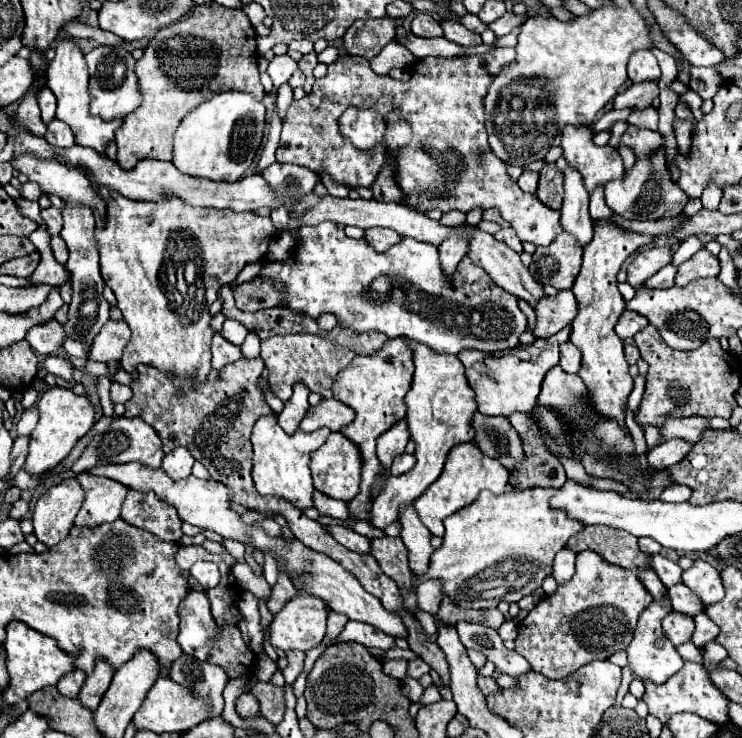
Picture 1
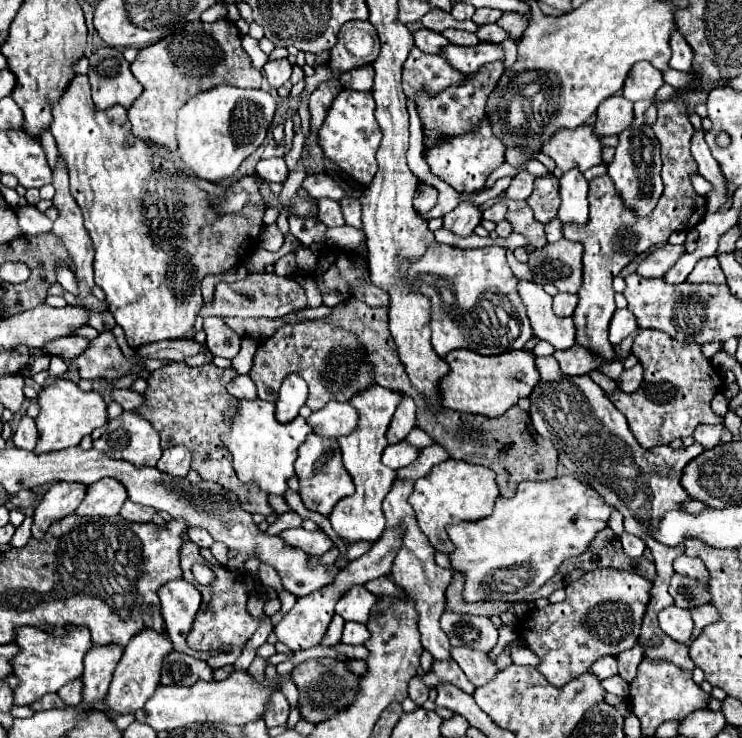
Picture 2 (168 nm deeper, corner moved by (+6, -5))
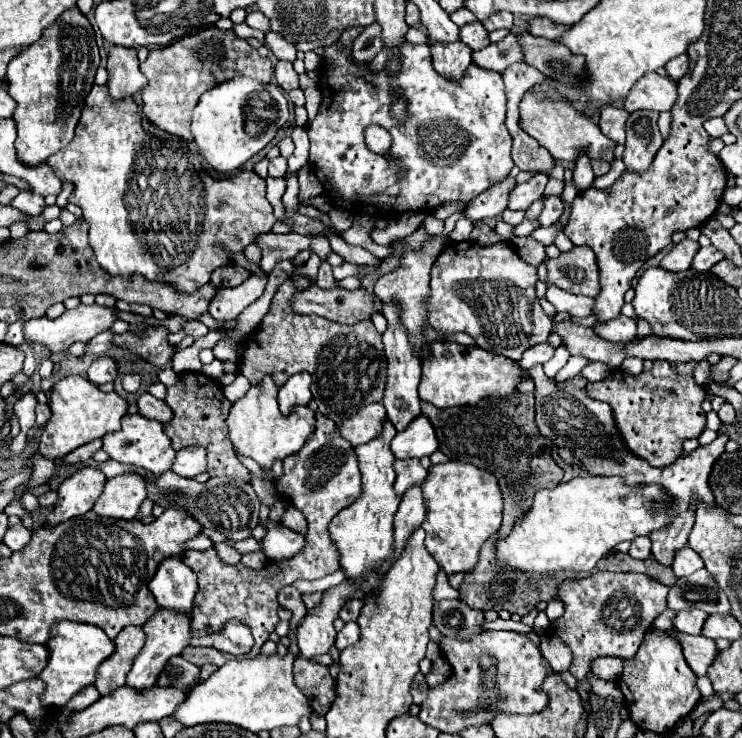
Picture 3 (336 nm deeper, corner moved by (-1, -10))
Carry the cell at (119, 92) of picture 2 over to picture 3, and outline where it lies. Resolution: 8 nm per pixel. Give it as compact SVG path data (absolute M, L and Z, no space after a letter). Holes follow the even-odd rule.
M112 47L108 55L108 93L114 99L136 97L146 87L146 77L138 69L136 51L128 47Z

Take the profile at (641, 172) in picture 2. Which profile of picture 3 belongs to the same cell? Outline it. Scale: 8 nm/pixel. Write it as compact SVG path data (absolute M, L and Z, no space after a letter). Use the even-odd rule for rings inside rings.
M634 111L626 123L626 151L622 161L628 173L644 173L662 147L658 111Z

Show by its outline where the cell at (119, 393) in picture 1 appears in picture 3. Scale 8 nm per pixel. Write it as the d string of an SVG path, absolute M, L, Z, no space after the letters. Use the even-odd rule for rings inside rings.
M142 393L138 397L136 405L138 405L138 413L148 417L148 419L156 419L160 423L168 423L172 419L170 407L164 401L160 401L154 395L150 395L150 393Z

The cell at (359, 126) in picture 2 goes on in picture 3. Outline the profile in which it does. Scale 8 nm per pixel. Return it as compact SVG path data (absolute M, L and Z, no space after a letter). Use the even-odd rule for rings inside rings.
M404 43L402 55L404 65L394 79L388 79L384 71L374 73L368 65L356 65L352 61L350 49L340 51L336 45L324 47L324 63L320 67L318 81L322 91L322 105L316 119L306 125L310 135L310 163L332 203L354 213L396 217L408 211L434 211L436 207L450 201L470 203L482 191L506 179L514 167L510 157L512 137L504 125L506 95L502 75L472 63L460 81L450 81L434 71L428 45ZM392 95L404 95L408 99L408 117L404 121L390 117ZM372 123L384 127L392 135L388 153L408 169L406 177L398 177L396 165L384 155L370 151L364 143L364 131Z

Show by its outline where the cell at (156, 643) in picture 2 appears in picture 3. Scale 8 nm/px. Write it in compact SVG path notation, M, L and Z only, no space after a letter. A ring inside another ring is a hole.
M160 609L152 619L146 621L146 625L142 629L146 633L146 643L144 643L142 651L138 653L138 657L134 659L130 673L126 675L126 685L136 689L136 691L152 689L156 685L158 675L162 673L162 667L166 665L166 661L174 655L180 655L182 649L188 645L188 641L190 641L190 617Z

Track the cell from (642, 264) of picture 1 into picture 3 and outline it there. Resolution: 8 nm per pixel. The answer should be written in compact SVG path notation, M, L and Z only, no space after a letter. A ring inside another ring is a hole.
M688 237L674 245L662 259L660 267L666 267L666 271L686 271L692 263L694 253L698 251L698 243L690 241Z

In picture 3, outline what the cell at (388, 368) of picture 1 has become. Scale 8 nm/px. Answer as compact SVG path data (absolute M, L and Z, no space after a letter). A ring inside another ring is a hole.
M384 421L382 433L356 447L358 465L362 471L362 495L344 511L340 511L328 525L332 541L338 545L340 551L340 567L346 571L346 577L364 577L362 591L370 593L378 587L378 581L382 575L376 571L378 563L388 559L392 555L392 543L394 543L394 515L400 505L400 497L394 493L394 455L390 451L390 441L394 439L396 429L390 425L390 421Z

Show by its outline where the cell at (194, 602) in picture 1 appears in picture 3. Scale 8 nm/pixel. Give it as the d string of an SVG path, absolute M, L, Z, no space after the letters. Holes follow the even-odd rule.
M166 559L152 577L150 591L162 609L192 615L194 597L198 593L196 575L182 563L182 559Z

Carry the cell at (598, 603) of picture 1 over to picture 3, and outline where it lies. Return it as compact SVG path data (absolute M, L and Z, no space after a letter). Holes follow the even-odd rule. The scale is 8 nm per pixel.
M598 571L584 579L566 579L558 589L566 611L550 623L550 633L560 637L572 649L570 673L586 681L592 661L602 655L630 659L642 645L654 619L666 609L668 587L642 573L606 573Z

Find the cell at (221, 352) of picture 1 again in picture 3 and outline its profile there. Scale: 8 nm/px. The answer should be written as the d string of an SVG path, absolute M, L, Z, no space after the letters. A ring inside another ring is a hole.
M110 355L94 359L94 363L88 369L88 379L94 385L102 385L102 383L108 383L108 381L114 381L118 375L120 375L118 373L118 361L114 357L110 357Z

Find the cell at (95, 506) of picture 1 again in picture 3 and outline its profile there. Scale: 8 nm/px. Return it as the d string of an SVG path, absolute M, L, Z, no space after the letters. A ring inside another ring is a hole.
M118 475L108 479L102 495L94 505L94 513L112 519L134 519L140 503L146 499L146 483L142 475Z

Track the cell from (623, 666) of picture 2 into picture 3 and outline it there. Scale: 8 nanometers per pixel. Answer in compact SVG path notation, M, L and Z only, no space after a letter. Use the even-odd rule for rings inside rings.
M666 609L656 621L654 621L654 625L652 625L652 631L668 631L668 629L672 629L672 617L674 617L676 613L672 611L672 609Z

